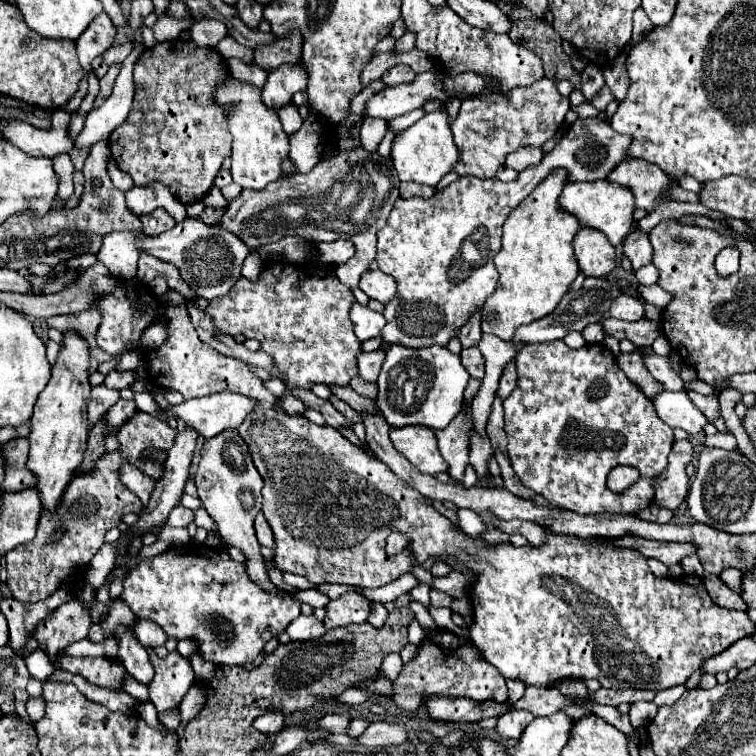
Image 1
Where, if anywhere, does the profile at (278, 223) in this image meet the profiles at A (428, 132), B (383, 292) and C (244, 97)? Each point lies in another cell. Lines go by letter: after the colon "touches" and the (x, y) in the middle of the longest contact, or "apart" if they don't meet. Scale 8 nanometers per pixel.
A: touches (394, 168)
B: touches (361, 277)
C: touches (264, 186)

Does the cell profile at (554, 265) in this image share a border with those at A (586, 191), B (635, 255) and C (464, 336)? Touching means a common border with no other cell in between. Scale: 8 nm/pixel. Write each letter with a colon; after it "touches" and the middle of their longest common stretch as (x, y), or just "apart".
A: touches (565, 209)
B: apart
C: touches (480, 322)

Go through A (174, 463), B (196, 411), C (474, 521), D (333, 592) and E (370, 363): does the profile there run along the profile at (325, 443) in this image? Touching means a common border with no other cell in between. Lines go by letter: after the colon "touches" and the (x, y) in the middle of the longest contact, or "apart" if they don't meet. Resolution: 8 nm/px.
A: apart
B: touches (235, 392)
C: touches (468, 532)
D: touches (336, 583)
E: apart

